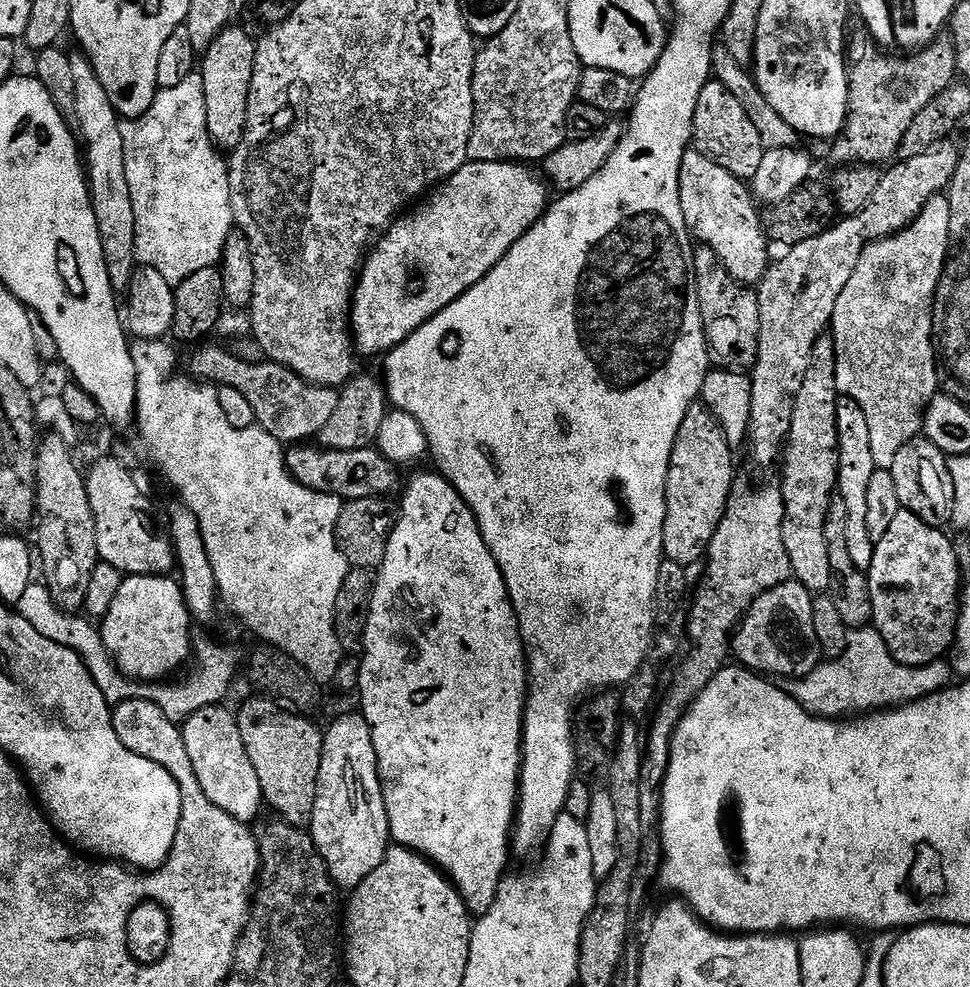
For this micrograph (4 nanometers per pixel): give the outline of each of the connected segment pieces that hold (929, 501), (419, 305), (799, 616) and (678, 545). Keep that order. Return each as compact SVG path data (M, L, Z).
M927 438L910 441L906 446L902 446L902 450L898 450L890 471L903 511L914 513L927 524L944 526L944 523L947 525L951 521L954 478L950 478L948 457L942 450L938 450L938 446L931 444Z
M474 160L463 164L427 199L393 220L392 225L373 243L364 257L356 277L356 287L352 290L350 331L355 351L359 355L361 352L364 356L380 358L406 342L410 334L417 332L422 325L446 310L450 302L476 285L507 254L510 246L514 246L522 234L529 232L544 217L550 207L550 188L528 168L531 167L506 160Z
M795 578L766 590L748 607L732 637L731 651L743 667L765 677L805 677L821 664L818 634L814 634L814 596Z
M697 402L686 410L674 450L670 454L670 470L666 478L666 518L662 530L664 559L691 569L705 559L708 547L718 530L734 491L732 485L732 456L734 449L726 442L718 418Z

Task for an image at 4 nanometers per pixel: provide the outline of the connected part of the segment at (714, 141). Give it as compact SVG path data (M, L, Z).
M714 78L698 94L698 106L694 110L694 126L692 127L692 144L695 151L706 154L710 162L718 162L722 170L730 170L739 180L750 182L754 174L758 174L758 165L762 162L766 149L762 146L762 138L758 138L758 130L746 110L742 110L742 102L726 90Z

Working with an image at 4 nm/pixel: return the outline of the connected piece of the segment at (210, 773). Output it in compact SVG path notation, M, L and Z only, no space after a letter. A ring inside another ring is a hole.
M215 704L198 710L184 721L182 731L186 754L190 754L190 766L194 766L202 794L206 794L218 810L226 810L230 818L251 825L261 815L260 808L265 807L264 795L262 786L258 786L258 774L250 763L250 754L246 754L246 746L242 746L242 734L238 730L236 717L233 709L231 712L228 706Z

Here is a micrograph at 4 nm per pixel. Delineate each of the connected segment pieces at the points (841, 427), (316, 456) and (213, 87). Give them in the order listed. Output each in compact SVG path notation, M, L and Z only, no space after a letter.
M841 396L838 402L838 454L836 490L842 502L846 502L850 558L854 566L867 570L870 562L874 562L876 541L870 538L870 530L866 530L866 510L870 506L870 478L874 478L878 469L870 446L870 426L866 422L866 414L862 414L862 406L858 406L858 402L845 396Z
M292 446L285 451L288 473L302 486L315 492L330 492L347 502L372 497L388 498L401 483L397 465L391 464L375 447L362 450L330 450L319 446Z
M229 26L224 28L210 42L202 54L198 71L204 80L206 102L206 126L213 144L221 150L236 148L244 140L248 127L248 103L250 86L254 78L257 41L244 28Z

